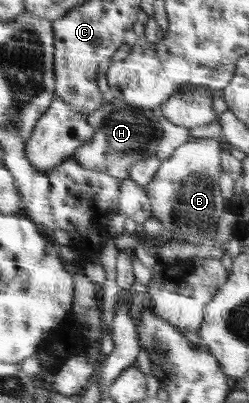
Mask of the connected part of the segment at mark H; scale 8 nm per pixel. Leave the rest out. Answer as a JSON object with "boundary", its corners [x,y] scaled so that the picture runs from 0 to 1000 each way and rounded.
{"boundary":[[[486,248],[426,256],[353,285],[357,308],[382,320],[373,342],[341,350],[285,387],[321,414],[353,424],[402,424],[478,449],[514,442],[514,427],[554,404],[627,385],[643,355],[651,310],[614,270],[514,261]]]}

